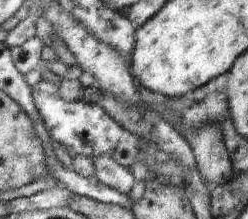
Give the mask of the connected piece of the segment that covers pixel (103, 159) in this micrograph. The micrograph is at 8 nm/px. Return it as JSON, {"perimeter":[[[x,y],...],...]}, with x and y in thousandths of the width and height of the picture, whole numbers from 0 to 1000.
{"perimeter":[[[391,708],[375,740],[375,790],[391,817],[480,881],[520,895],[520,877],[544,845],[544,817],[516,767],[492,763],[440,708]]]}

